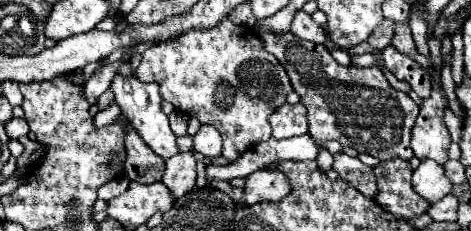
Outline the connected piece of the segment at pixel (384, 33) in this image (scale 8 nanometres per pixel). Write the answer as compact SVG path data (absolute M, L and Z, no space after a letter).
M384 20L384 22L372 32L372 36L370 36L368 42L362 42L362 44L350 48L348 54L364 54L364 52L372 52L374 48L384 50L386 46L390 46L392 30L394 30L394 22L392 22L392 20Z

